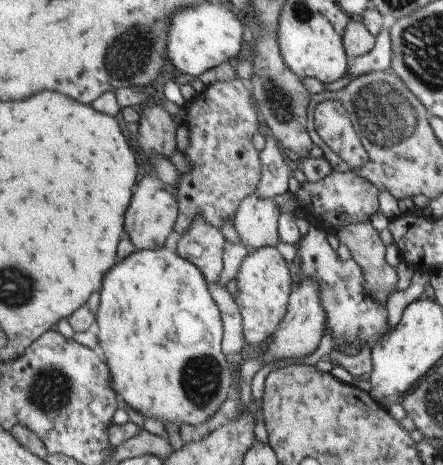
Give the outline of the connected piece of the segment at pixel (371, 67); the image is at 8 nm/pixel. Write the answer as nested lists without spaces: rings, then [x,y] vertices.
[[[381,30],[376,36],[376,45],[369,54],[361,58],[350,59],[349,79],[359,79],[359,76],[375,71],[390,72],[391,54],[389,54],[389,30]]]

